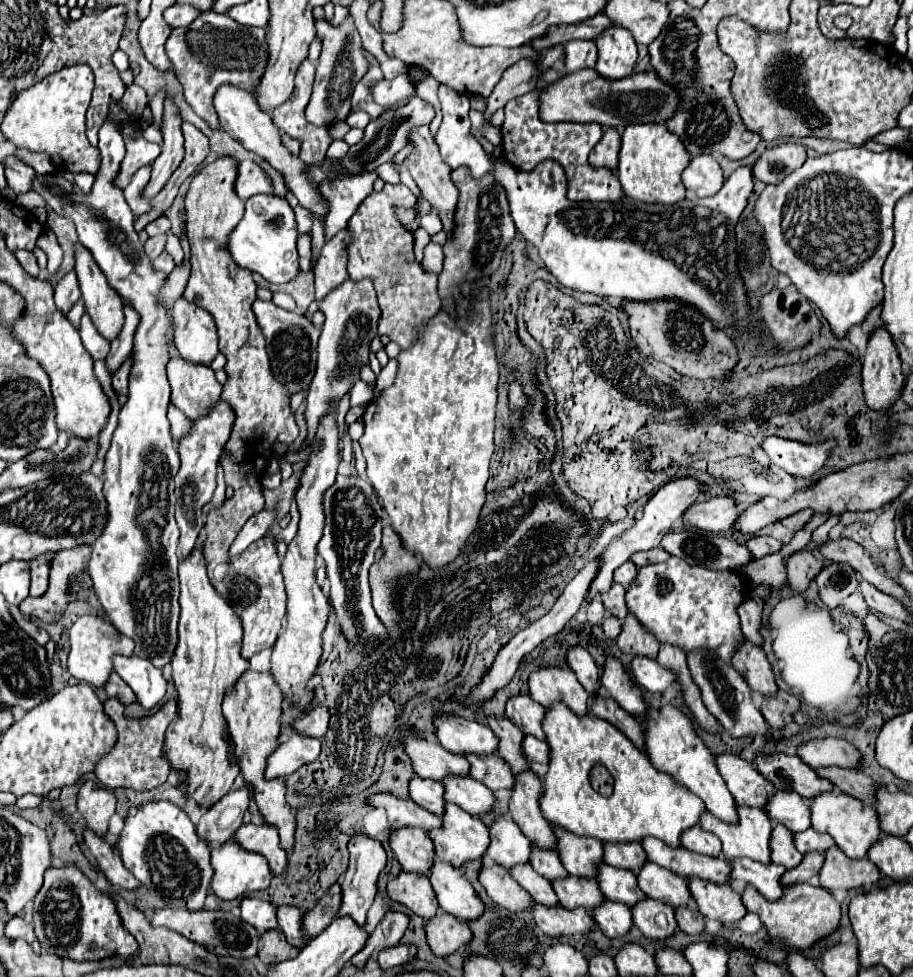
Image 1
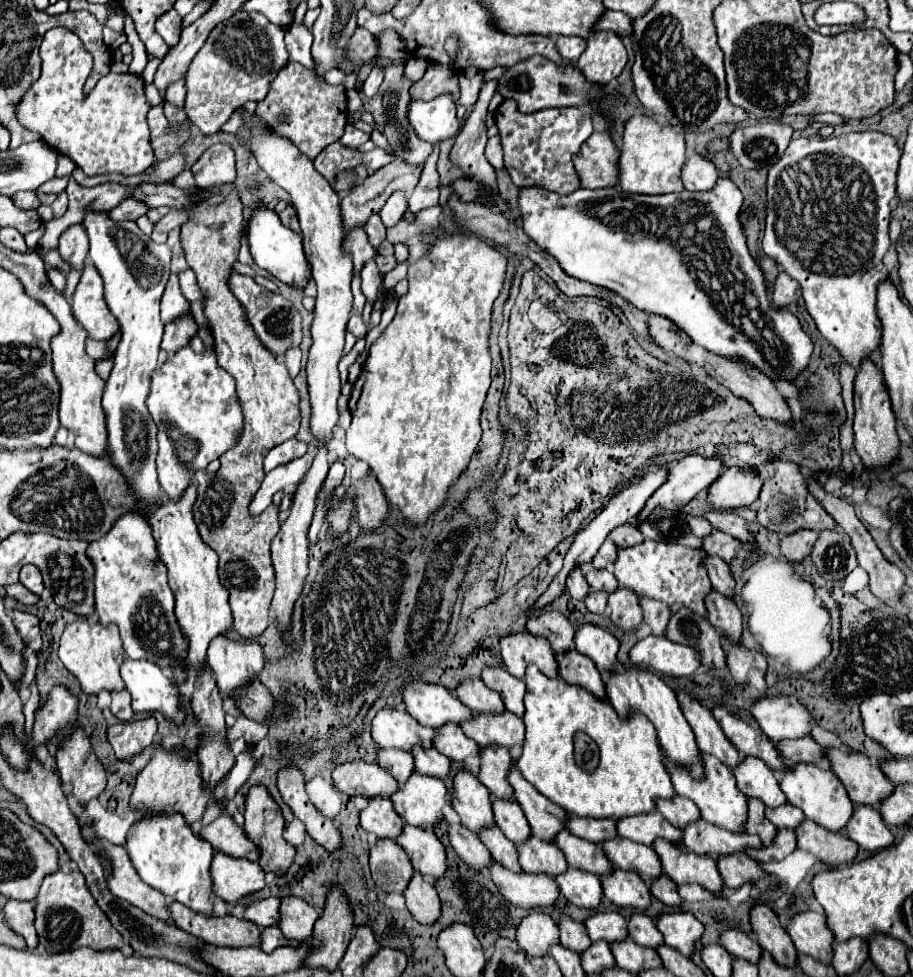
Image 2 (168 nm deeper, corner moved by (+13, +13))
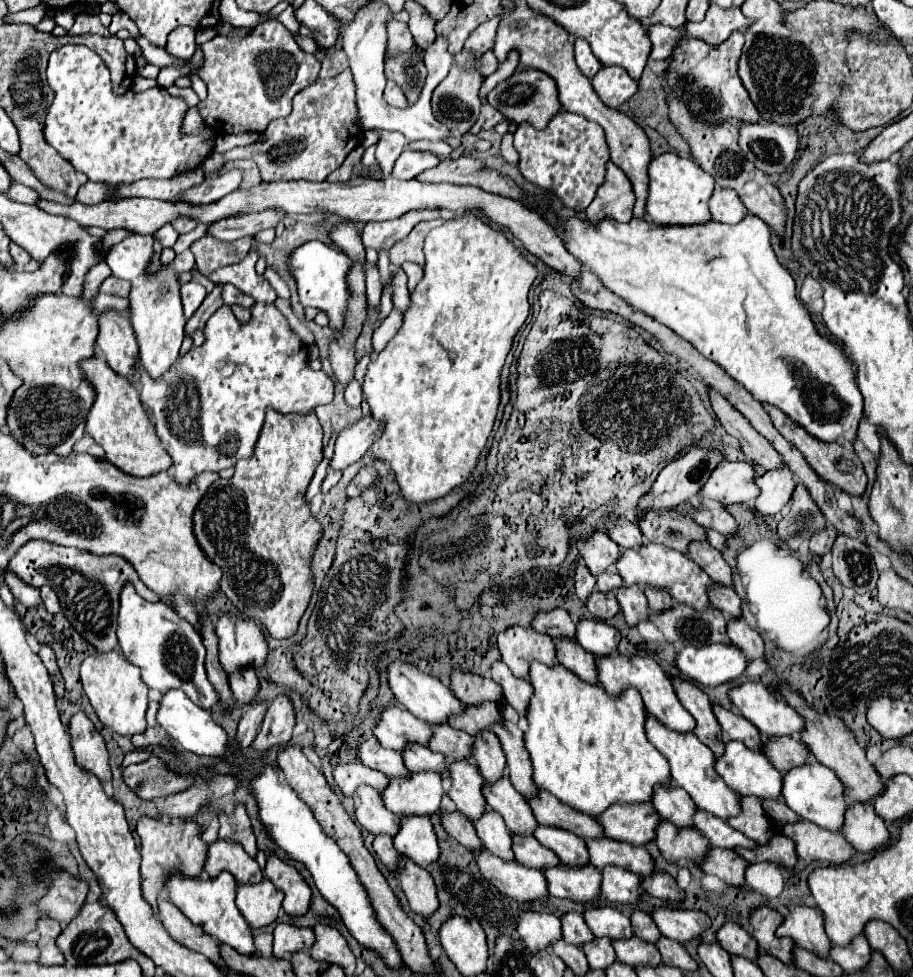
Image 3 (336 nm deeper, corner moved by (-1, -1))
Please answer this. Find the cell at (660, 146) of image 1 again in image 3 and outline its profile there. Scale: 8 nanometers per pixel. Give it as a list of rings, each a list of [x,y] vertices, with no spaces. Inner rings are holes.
[[[663,154],[663,156],[653,158],[653,162],[649,166],[649,180],[651,182],[649,182],[647,216],[657,226],[695,226],[695,224],[705,224],[711,220],[711,212],[709,212],[707,202],[713,194],[715,180],[711,176],[707,176],[707,172],[695,168],[695,164],[691,164],[691,158],[681,158],[677,154]]]

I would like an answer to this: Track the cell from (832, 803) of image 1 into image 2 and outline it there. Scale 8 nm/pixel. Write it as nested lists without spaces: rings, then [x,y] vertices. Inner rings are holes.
[[[797,764],[789,772],[785,772],[781,780],[781,790],[785,792],[789,804],[797,806],[809,820],[831,832],[843,832],[849,818],[853,816],[853,802],[849,800],[845,786],[831,770],[823,770],[815,764]]]

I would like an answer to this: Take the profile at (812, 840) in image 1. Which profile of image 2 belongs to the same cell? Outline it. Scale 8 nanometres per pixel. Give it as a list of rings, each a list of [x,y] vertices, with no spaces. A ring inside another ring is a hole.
[[[785,804],[785,806],[779,806],[779,808],[773,808],[773,810],[765,810],[765,816],[777,826],[777,828],[797,828],[803,820],[805,820],[805,814],[801,810],[797,810],[795,806],[791,804]]]

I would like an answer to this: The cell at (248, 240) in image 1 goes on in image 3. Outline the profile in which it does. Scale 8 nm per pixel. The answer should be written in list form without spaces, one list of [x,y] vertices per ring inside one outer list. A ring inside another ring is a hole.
[[[307,242],[299,246],[289,260],[289,268],[297,280],[299,290],[299,302],[301,306],[313,306],[329,316],[329,326],[335,332],[343,330],[345,324],[345,312],[347,312],[347,300],[349,300],[349,284],[347,284],[347,272],[351,270],[351,258],[345,252],[335,250],[333,246],[327,246],[323,242]]]

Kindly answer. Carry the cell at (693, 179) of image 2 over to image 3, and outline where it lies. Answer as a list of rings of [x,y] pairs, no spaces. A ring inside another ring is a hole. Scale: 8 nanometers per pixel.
[[[719,186],[715,188],[709,200],[709,208],[711,208],[713,220],[723,222],[723,224],[739,224],[749,214],[743,202],[739,200],[739,196],[735,196],[735,192],[723,190]]]

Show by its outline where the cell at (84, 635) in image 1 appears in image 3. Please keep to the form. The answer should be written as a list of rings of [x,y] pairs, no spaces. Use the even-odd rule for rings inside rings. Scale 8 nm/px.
[[[97,652],[87,656],[81,664],[81,682],[85,694],[101,720],[103,726],[111,728],[121,736],[141,734],[147,728],[145,712],[147,712],[147,686],[139,680],[139,668],[125,660],[119,652]]]

